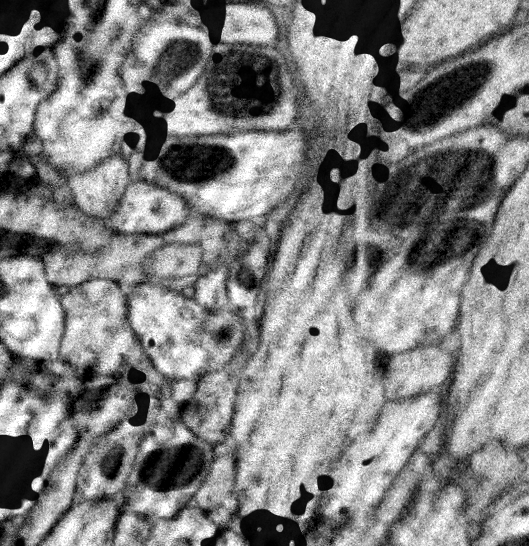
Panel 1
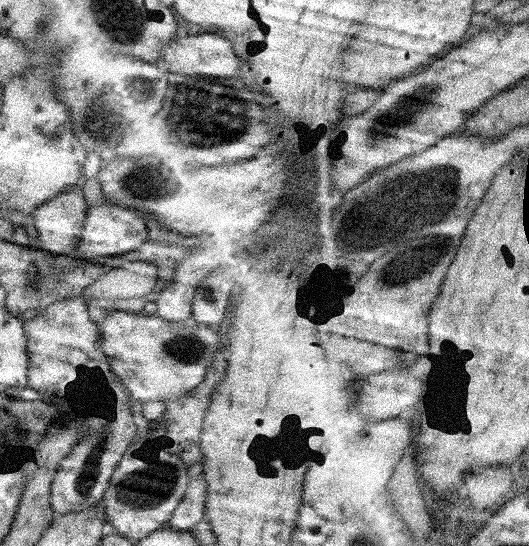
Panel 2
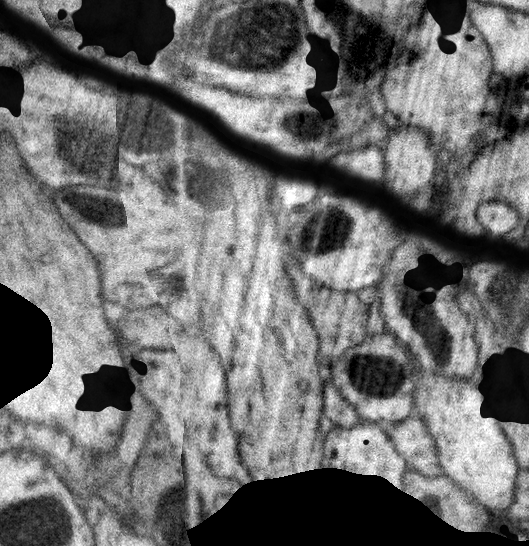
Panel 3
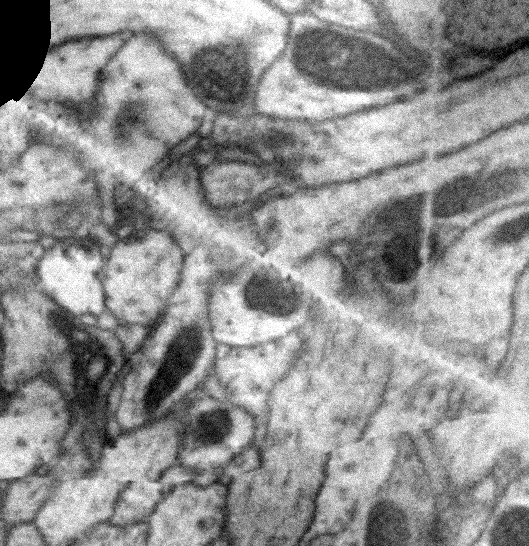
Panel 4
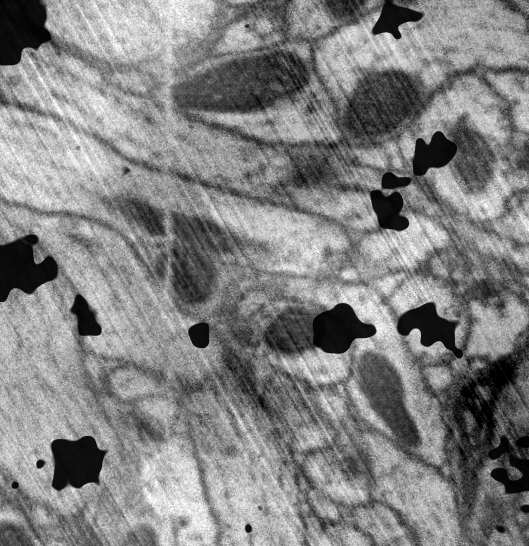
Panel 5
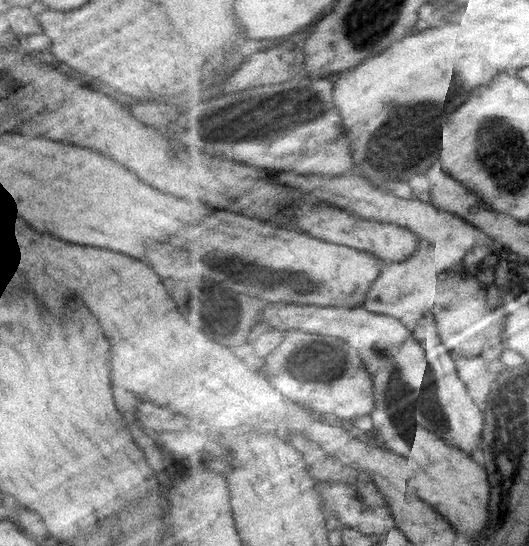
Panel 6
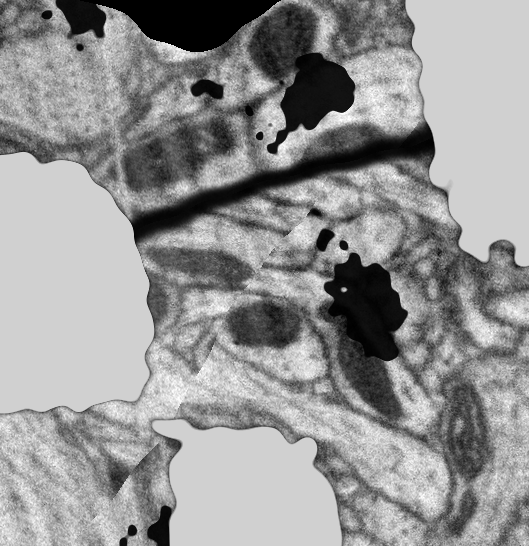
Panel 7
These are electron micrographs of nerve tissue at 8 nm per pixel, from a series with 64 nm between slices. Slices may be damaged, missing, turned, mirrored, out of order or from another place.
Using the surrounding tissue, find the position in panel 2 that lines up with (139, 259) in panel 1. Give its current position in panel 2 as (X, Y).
(99, 281)

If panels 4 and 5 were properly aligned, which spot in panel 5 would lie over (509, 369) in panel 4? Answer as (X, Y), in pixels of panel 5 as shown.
(77, 381)

